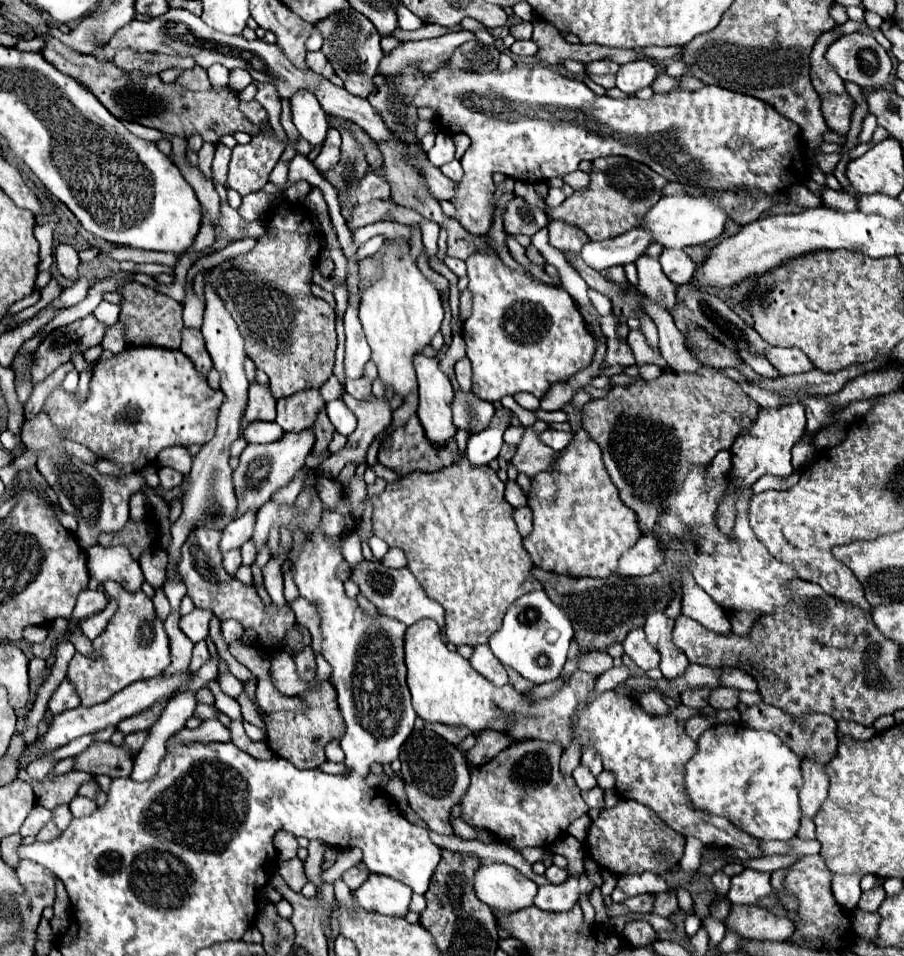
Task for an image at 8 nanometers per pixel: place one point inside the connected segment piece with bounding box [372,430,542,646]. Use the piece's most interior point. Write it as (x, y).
(454, 513)

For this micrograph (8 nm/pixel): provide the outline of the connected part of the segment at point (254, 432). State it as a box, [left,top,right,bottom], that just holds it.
[242,422,284,442]

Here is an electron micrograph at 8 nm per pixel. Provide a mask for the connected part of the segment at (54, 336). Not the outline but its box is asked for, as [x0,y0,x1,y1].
[30,314,106,384]

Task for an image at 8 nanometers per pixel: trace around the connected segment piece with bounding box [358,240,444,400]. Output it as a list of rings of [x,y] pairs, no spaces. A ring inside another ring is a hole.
[[[388,240],[380,260],[382,280],[362,292],[358,318],[370,344],[372,362],[378,368],[378,378],[384,386],[390,386],[396,396],[406,400],[412,390],[418,388],[412,358],[420,354],[440,330],[444,310],[440,304],[440,294],[412,262],[408,240]]]

